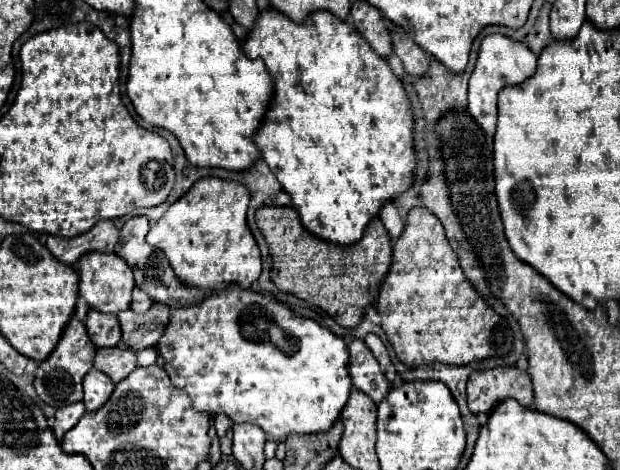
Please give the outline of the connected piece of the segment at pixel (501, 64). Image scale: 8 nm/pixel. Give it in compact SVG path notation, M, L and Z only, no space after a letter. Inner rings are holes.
M489 34L483 38L475 70L469 78L469 112L481 124L481 128L493 136L497 124L497 92L507 84L521 84L533 76L537 66L537 56L519 40L513 40L503 34Z

